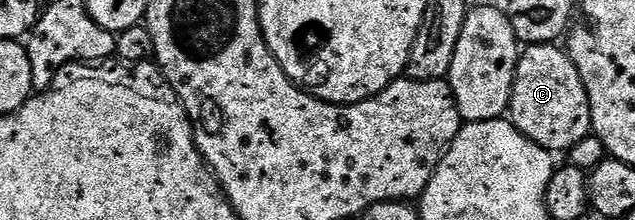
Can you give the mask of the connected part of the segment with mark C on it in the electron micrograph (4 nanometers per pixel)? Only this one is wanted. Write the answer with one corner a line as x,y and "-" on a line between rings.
557,43
530,45
522,52
515,71
515,83
508,111
513,126
520,133
527,135
527,139
531,139
539,147
549,150
554,155
564,154
571,147
575,147
579,139
590,136
593,127
591,103
587,99
583,79
568,52
562,46
560,49
559,46
560,44

